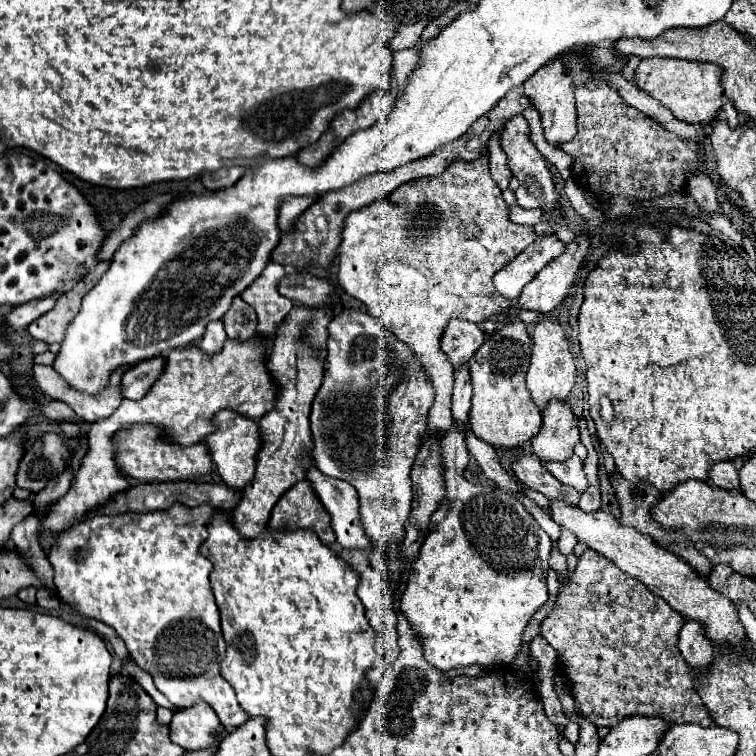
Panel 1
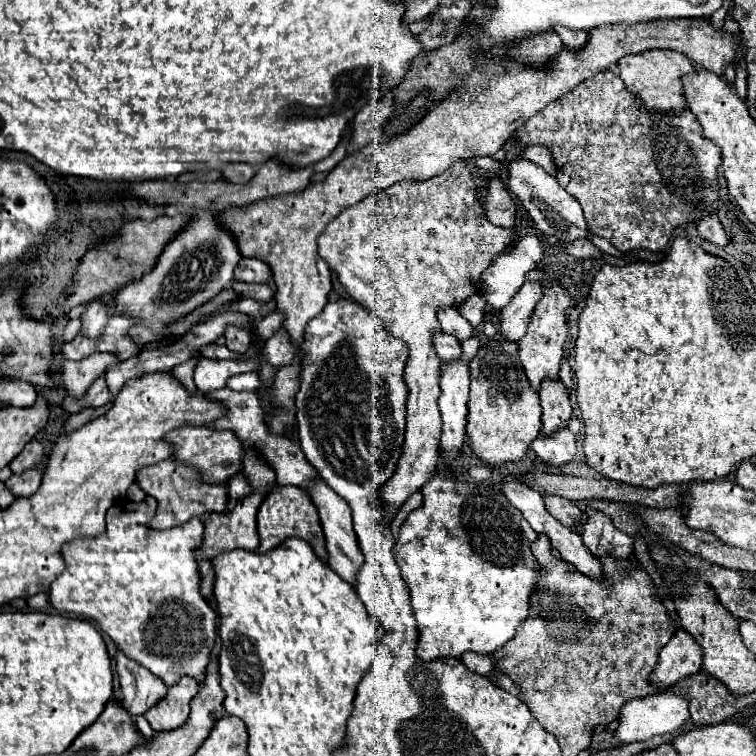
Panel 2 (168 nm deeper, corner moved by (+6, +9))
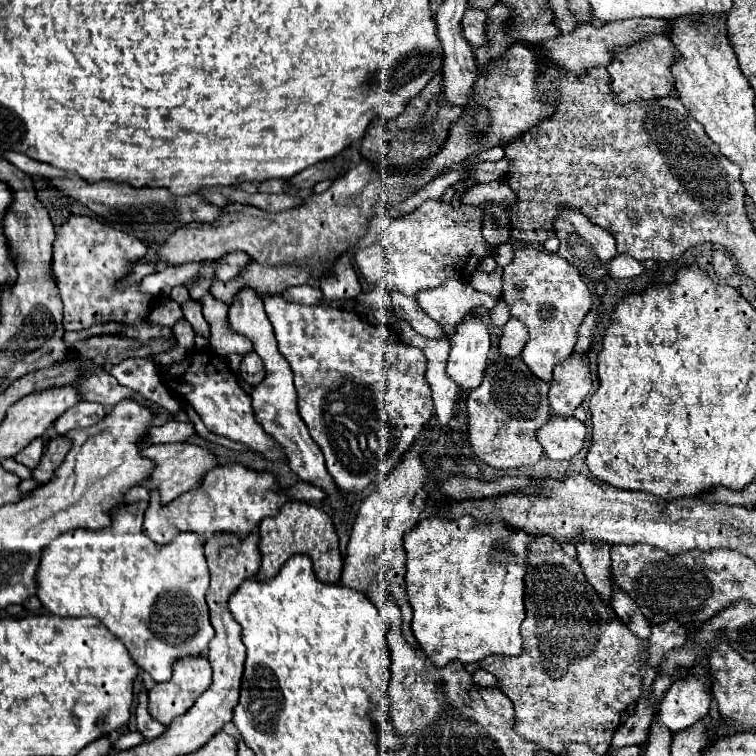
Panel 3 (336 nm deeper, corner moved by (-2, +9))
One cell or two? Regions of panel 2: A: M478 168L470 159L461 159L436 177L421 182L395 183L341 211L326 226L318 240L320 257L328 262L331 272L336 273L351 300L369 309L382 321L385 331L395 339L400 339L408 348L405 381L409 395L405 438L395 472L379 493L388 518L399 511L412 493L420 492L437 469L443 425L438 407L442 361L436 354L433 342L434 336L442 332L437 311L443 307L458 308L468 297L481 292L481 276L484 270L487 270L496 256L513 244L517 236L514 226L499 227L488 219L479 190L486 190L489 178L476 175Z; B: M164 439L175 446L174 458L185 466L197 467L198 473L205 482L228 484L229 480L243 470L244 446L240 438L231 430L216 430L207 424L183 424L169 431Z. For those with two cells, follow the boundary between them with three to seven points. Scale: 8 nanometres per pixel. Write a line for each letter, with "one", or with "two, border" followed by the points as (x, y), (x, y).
A: one
B: one

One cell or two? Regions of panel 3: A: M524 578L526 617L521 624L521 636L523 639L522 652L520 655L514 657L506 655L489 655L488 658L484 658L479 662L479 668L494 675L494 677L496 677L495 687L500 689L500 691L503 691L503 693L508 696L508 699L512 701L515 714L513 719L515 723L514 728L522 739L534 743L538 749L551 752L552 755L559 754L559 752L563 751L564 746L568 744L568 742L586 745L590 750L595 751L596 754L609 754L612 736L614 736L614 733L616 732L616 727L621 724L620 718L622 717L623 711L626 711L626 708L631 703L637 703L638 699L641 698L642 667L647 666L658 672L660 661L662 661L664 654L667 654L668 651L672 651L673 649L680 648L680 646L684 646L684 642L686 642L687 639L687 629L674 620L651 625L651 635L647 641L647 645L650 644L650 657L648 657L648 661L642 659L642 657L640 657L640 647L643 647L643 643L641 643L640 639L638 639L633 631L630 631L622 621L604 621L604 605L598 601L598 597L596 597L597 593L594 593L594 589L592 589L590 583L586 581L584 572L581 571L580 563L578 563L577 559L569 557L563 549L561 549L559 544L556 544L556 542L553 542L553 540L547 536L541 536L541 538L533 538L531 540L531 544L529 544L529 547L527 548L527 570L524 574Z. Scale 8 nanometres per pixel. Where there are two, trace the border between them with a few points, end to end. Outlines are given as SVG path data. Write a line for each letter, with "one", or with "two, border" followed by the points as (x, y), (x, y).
A: one

